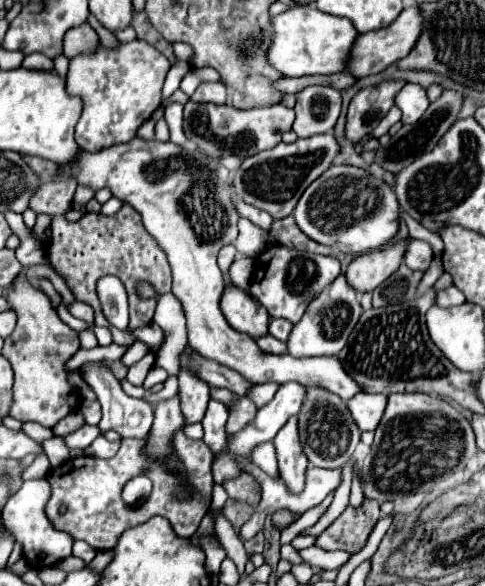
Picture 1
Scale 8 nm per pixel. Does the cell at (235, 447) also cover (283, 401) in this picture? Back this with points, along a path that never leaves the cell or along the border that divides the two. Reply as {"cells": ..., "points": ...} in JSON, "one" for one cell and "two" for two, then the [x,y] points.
{"cells":"one","points":[[262,436]]}

